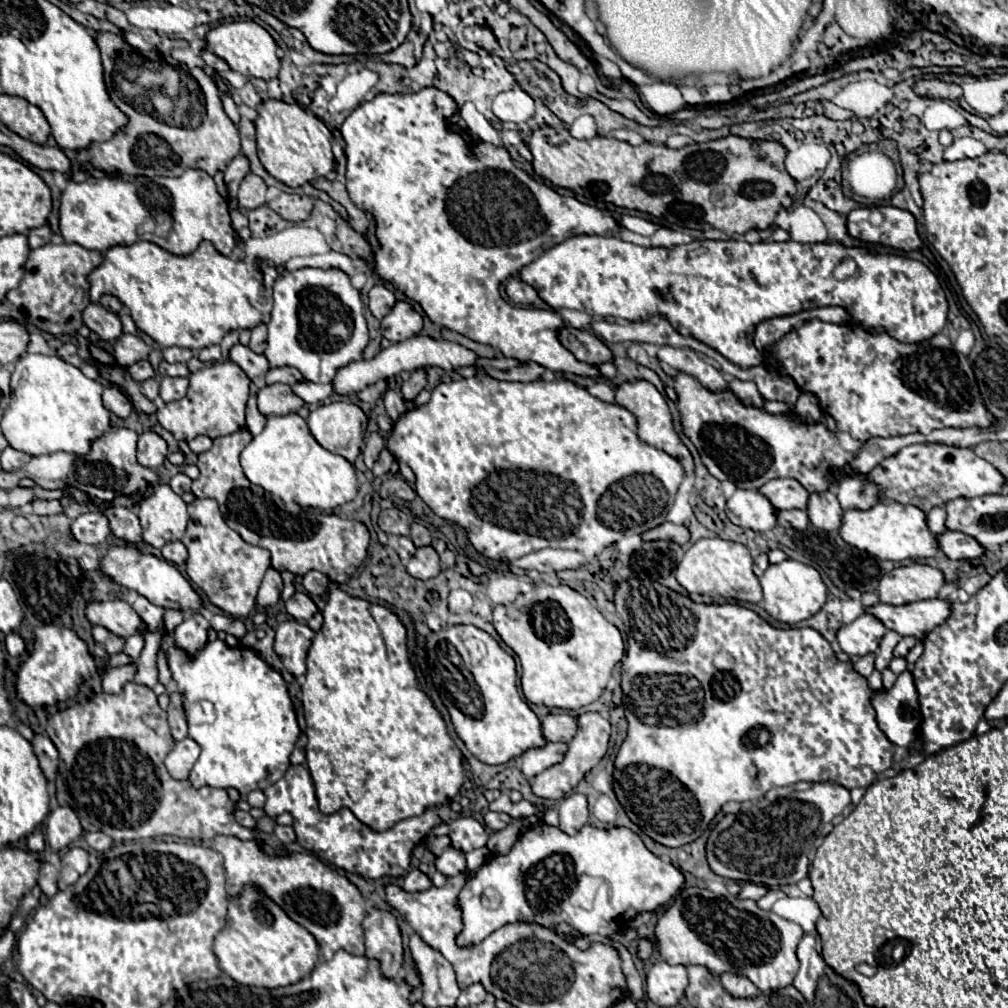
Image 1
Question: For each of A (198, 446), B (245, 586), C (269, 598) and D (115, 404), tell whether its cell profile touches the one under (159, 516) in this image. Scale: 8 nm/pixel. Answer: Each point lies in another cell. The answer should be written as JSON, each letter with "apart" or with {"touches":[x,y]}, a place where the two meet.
{"A":"apart","B":{"touches":[187,523]},"C":"apart","D":"apart"}

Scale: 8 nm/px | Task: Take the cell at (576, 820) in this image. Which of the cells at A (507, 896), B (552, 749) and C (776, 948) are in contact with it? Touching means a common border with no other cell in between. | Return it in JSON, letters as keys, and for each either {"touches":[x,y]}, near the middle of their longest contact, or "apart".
{"A":{"touches":[575,833]},"B":"apart","C":"apart"}

